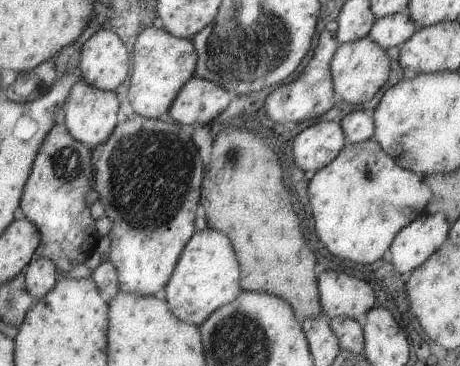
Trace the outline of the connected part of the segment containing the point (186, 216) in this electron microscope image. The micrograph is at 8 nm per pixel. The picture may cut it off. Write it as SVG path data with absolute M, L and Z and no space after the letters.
M135 114L133 119L116 123L111 135L90 149L91 187L98 193L104 216L111 223L107 234L110 244L103 259L115 268L118 289L122 292L161 296L179 252L195 231L194 213L200 201L205 165L191 137L179 125Z

